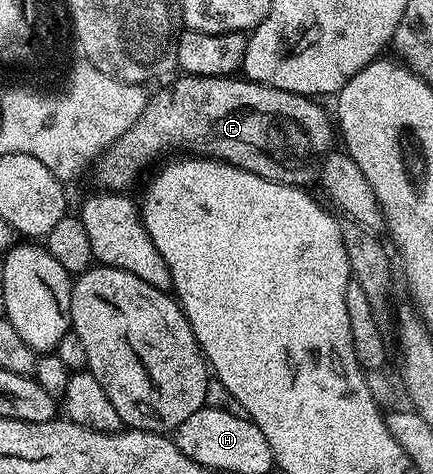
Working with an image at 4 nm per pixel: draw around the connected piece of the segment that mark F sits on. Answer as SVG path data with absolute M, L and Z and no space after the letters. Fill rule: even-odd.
M179 75L175 84L162 88L147 99L144 110L136 122L115 144L110 145L101 157L102 176L114 190L126 190L134 175L141 170L146 160L164 148L176 146L187 148L190 154L203 158L222 160L225 164L248 170L268 182L309 185L309 180L316 176L316 165L331 151L330 143L336 140L332 127L332 116L321 108L317 99L290 92L287 88L274 88L271 84L259 84L256 80L237 78L233 75L200 76Z

